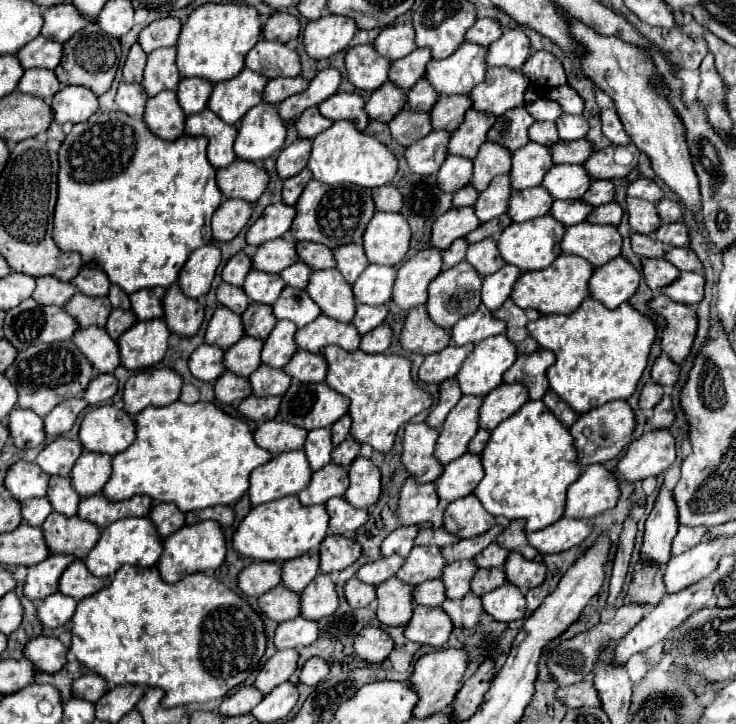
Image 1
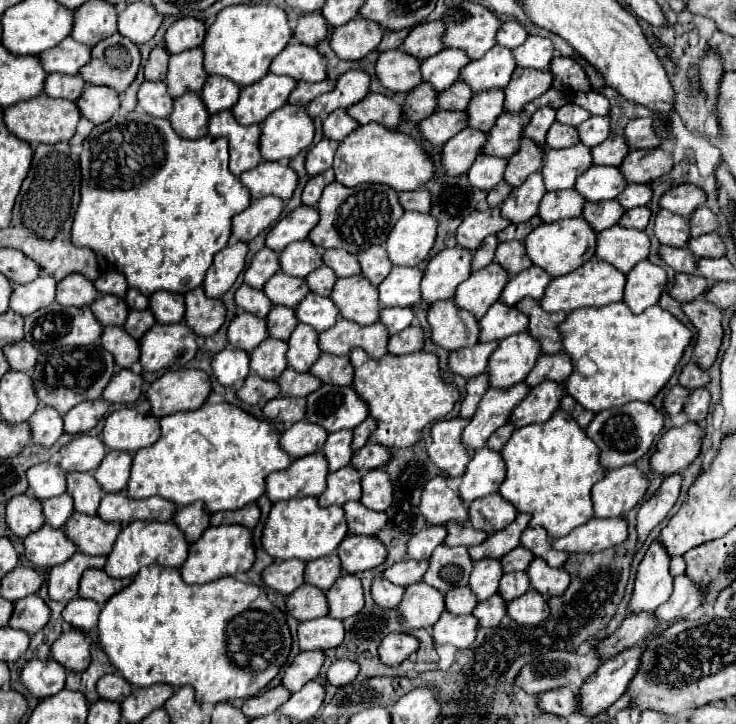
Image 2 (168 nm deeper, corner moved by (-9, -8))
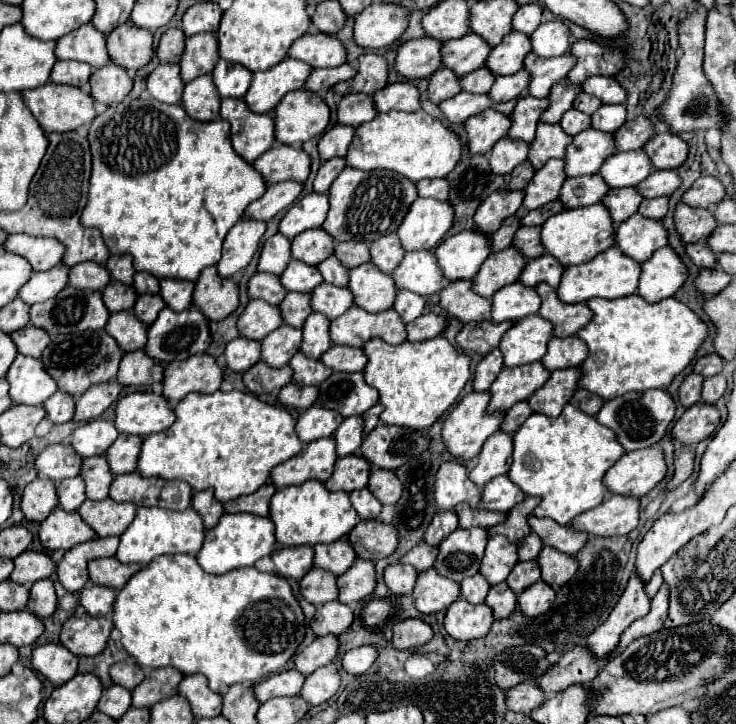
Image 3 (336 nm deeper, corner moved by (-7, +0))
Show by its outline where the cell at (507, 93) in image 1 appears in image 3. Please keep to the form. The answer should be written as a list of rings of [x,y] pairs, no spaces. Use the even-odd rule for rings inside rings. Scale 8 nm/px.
[[[528,54],[524,58],[524,70],[530,74],[530,86],[528,94],[536,98],[546,98],[550,88],[560,82],[560,78],[566,78],[568,70],[574,66],[576,58],[570,54],[558,56],[558,58],[540,58],[536,54]]]

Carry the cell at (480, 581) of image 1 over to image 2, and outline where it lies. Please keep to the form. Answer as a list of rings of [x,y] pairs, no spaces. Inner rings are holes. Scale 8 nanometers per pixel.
[[[508,572],[500,580],[500,594],[506,602],[526,594],[530,590],[530,578],[526,572]]]

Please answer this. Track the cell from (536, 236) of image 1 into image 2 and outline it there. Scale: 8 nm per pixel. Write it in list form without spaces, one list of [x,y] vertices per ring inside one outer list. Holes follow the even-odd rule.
[[[580,216],[580,218],[568,218],[562,222],[550,222],[550,224],[540,224],[536,230],[528,234],[524,240],[526,252],[530,260],[544,268],[552,278],[564,276],[576,268],[580,268],[584,262],[594,258],[596,250],[596,232],[594,228]]]

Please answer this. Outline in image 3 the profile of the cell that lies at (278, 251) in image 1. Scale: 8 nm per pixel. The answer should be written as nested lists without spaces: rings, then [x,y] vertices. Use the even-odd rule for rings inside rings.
[[[322,228],[306,230],[292,238],[292,258],[302,260],[310,266],[318,266],[322,260],[332,256],[334,246],[334,238],[328,236]]]

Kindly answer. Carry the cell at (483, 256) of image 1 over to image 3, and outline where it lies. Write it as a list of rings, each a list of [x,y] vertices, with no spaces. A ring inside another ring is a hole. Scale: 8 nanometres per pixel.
[[[532,226],[532,228],[520,228],[514,234],[514,242],[512,246],[516,250],[520,250],[524,254],[524,258],[538,258],[542,256],[544,248],[540,244],[540,228]]]

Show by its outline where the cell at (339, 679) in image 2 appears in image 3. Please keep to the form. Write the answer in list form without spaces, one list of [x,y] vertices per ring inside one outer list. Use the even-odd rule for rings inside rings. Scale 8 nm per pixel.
[[[360,646],[360,648],[352,648],[348,652],[342,654],[342,668],[352,674],[352,676],[358,676],[358,674],[364,674],[376,660],[376,648],[374,646]]]

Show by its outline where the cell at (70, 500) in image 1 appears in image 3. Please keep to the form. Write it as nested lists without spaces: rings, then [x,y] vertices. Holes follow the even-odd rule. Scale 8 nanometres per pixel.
[[[92,456],[82,460],[80,478],[86,482],[86,498],[88,500],[104,500],[108,496],[110,482],[114,480],[104,456]]]

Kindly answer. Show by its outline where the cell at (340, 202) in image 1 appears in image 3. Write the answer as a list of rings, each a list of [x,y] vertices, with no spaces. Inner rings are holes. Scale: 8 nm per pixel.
[[[344,168],[330,190],[330,210],[322,228],[336,240],[356,240],[356,242],[374,242],[384,234],[396,232],[410,204],[418,198],[414,182],[404,176],[398,176],[390,170],[372,170],[362,172],[354,168]]]

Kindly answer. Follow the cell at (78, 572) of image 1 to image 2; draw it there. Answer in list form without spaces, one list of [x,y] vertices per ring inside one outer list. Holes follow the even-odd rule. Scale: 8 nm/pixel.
[[[90,568],[84,572],[82,582],[80,582],[80,598],[92,598],[100,606],[104,606],[122,588],[124,588],[122,580],[110,578],[104,570]]]

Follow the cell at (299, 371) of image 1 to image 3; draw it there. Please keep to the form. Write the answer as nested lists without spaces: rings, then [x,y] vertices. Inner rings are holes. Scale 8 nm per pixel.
[[[332,346],[324,352],[320,362],[334,372],[362,372],[368,358],[364,356],[362,348],[348,348],[348,346]]]

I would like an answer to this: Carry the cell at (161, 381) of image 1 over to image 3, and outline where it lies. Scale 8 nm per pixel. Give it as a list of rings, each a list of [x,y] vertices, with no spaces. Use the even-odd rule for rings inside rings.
[[[196,354],[188,360],[174,360],[164,370],[164,390],[162,396],[168,398],[168,402],[174,406],[178,404],[186,394],[200,392],[210,394],[220,388],[222,382],[222,368],[216,364],[216,360],[208,354]]]

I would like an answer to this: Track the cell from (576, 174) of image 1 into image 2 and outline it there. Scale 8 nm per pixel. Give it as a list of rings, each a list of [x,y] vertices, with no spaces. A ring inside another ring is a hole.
[[[592,166],[590,170],[586,170],[586,174],[582,174],[582,178],[578,178],[574,188],[580,194],[584,194],[588,202],[600,202],[600,200],[606,200],[606,198],[600,198],[600,196],[614,196],[616,198],[626,186],[628,186],[628,180],[620,172],[620,168],[616,168],[616,166]]]

